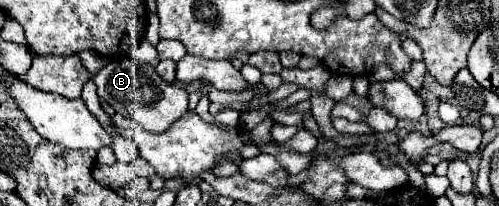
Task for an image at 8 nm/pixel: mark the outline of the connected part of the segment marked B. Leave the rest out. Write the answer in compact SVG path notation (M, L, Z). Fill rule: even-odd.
M134 59L110 61L94 75L94 83L100 99L104 99L114 111L124 111L128 119L152 133L166 133L188 111L188 91L176 83L166 83L160 79L150 63Z

